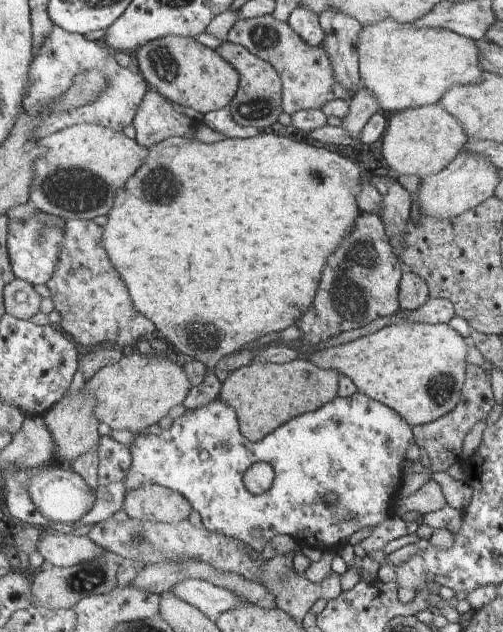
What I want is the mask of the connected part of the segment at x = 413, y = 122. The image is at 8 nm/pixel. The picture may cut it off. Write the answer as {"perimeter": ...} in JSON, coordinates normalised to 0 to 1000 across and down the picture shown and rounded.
{"perimeter":[[[871,163],[777,185],[759,223],[759,245],[769,261],[795,277],[829,277],[841,283],[871,277],[930,226],[934,220],[917,191]]]}

